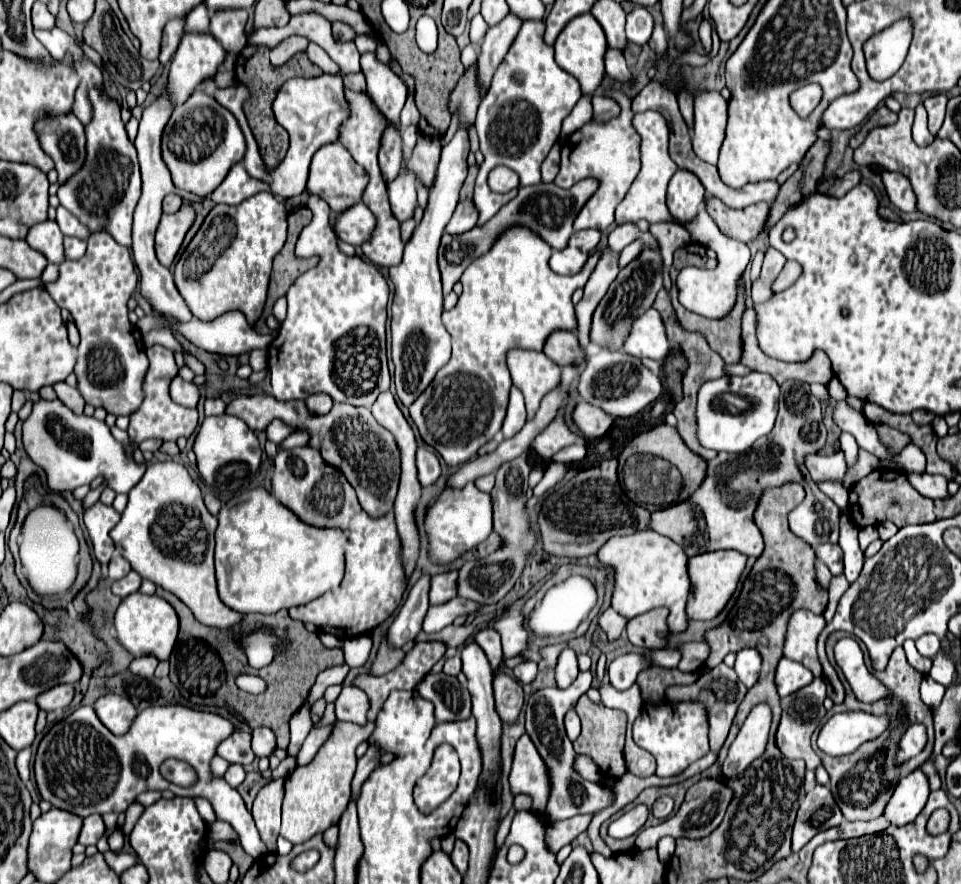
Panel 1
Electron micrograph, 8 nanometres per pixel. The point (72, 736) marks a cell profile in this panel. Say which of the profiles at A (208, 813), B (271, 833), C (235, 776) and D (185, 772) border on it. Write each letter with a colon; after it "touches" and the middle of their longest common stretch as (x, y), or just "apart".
A: touches (210, 805)
B: touches (258, 830)
C: touches (228, 783)
D: touches (183, 762)

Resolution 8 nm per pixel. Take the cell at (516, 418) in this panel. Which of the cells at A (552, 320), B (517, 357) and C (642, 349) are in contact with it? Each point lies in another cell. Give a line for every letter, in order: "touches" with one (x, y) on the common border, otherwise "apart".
A: touches (506, 411)
B: touches (523, 400)
C: apart

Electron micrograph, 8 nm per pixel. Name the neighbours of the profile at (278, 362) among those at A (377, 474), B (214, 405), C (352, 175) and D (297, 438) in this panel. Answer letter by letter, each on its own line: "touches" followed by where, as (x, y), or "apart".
A: touches (286, 400)
B: apart
C: touches (320, 197)
D: apart

